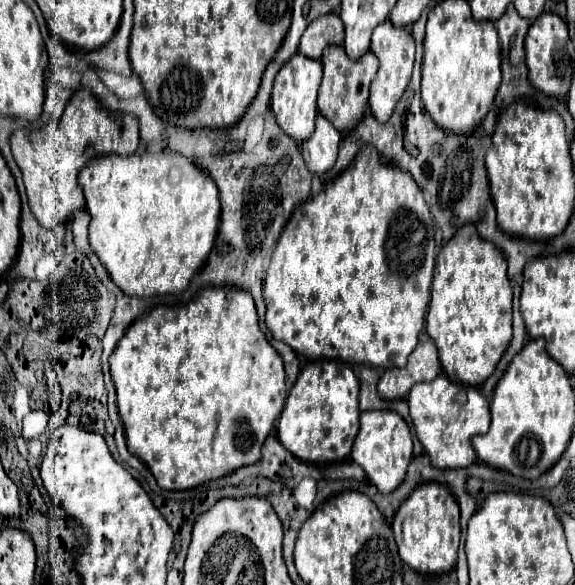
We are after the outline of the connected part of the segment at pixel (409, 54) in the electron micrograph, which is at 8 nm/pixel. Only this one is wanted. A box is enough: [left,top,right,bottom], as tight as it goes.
[369,21,415,123]

